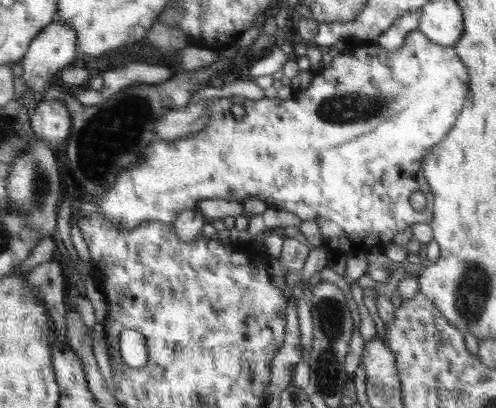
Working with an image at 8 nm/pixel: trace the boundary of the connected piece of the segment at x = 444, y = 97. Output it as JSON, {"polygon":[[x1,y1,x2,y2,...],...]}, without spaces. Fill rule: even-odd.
{"polygon":[[418,29,411,31,404,39,402,46,395,51,387,51,380,45,373,44,369,47,355,48,351,53,340,53,331,61,331,67,323,68,315,74,313,81,307,88,297,89,291,99,280,100,262,98,253,100,245,97,231,96,228,98,215,98,210,102,210,120,203,131,192,133,189,137,177,141,156,140,140,152,140,160,134,163,127,171,117,173,115,185,109,191,98,198,93,205,97,213,111,220,122,230,132,230,143,222,157,220,163,223,173,222,181,211,191,209,195,212,198,209,197,203,203,199,228,199,244,203,249,197,257,197,267,204,267,208,290,212,302,220,312,220,317,223,320,229,320,236,323,237,325,248,329,253,337,254,363,254,375,253,378,250,384,251,395,235,409,230,414,223,430,223,433,218,433,196,429,184,422,172,422,157,430,147,437,145,447,135,447,132,454,126,458,115,466,104,470,88,469,73,465,65,460,62,460,57,453,46,443,47,433,43,424,33],[239,105,243,107,245,114,241,120,235,118,231,113,231,107],[413,193,423,193,426,197,426,205,423,211,415,211,411,207,409,197]]}

